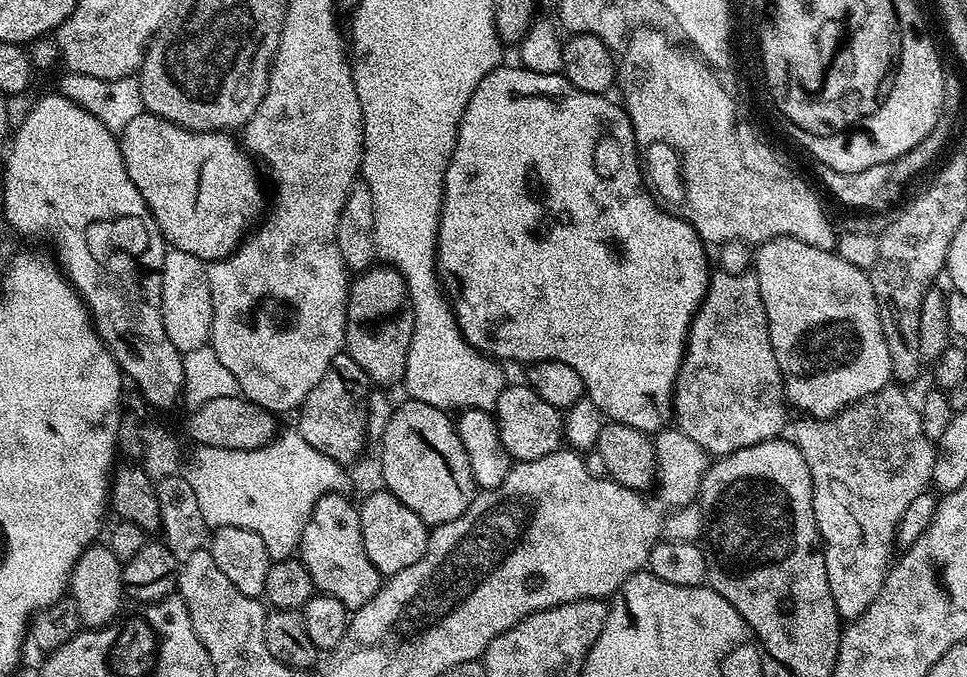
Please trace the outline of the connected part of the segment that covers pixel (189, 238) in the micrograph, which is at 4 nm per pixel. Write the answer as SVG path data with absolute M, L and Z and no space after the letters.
M142 111L118 136L126 174L130 174L130 182L138 186L165 241L172 248L194 254L194 258L205 262L220 260L223 258L220 252L229 256L241 243L237 236L228 236L228 232L236 232L236 228L220 228L220 232L216 232L216 228L208 228L208 220L204 220L204 216L216 220L216 212L220 212L224 204L192 204L192 172L202 172L198 168L204 166L212 148L218 152L220 142L226 142L228 135L227 132L191 132L153 112Z

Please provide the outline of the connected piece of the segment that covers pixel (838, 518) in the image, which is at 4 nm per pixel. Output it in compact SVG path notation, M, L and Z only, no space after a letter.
M889 386L842 409L829 420L800 418L796 425L791 425L794 443L798 450L802 450L806 466L810 466L814 518L820 531L830 594L834 594L836 609L844 622L858 619L882 590L894 560L892 548L897 543L896 528L899 520L906 506L918 494L925 492L932 480L937 449L922 430L922 418L917 405L911 404L903 391L907 392L903 387Z

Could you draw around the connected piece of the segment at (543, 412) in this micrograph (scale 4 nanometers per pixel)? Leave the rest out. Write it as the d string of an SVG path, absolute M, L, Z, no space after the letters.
M509 383L502 390L502 398L498 398L494 415L498 434L502 434L502 446L506 446L506 450L512 456L513 461L523 462L542 458L546 454L557 451L564 440L564 418L561 409L550 406L550 402L546 402L546 398L538 398L538 394L527 383Z

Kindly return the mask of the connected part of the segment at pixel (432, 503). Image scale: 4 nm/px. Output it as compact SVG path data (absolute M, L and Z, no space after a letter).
M411 398L407 399L406 403L402 405L399 403L393 409L390 422L378 446L380 447L378 459L382 466L385 489L394 494L404 506L409 506L410 510L422 518L424 524L430 528L453 521L454 518L464 514L476 493L475 480L466 450L458 438L453 419L448 416L449 413L445 409Z

